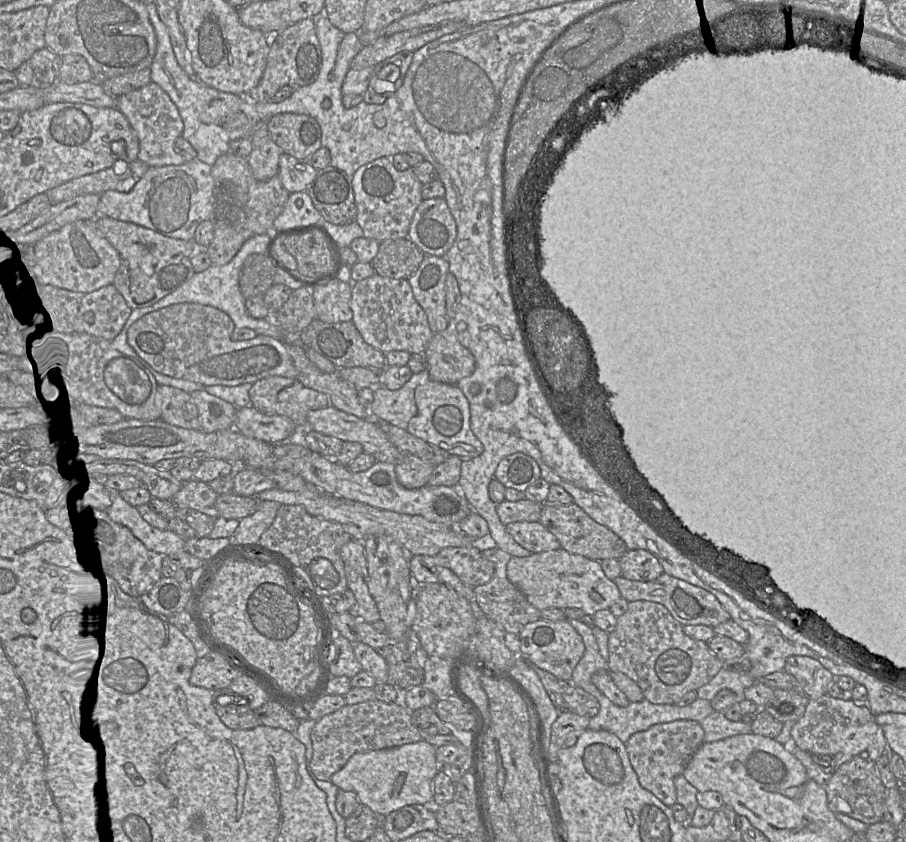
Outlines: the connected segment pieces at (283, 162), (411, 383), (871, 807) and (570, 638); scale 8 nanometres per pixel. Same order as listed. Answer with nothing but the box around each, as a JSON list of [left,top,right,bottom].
[[278,153,316,193],[370,370,430,430],[825,756,887,826],[518,619,585,680]]

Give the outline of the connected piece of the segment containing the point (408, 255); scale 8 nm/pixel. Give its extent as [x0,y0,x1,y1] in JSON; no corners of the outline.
[371,238,424,279]

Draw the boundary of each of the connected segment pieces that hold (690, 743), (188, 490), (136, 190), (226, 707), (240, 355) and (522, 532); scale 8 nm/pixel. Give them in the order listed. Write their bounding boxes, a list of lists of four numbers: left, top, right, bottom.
[[625,720,704,807],[171,479,219,519],[98,158,214,241],[215,692,260,729],[128,303,297,387],[505,522,560,553]]

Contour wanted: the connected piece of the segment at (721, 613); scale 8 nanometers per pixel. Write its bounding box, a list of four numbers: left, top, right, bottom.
[613,572,730,627]

